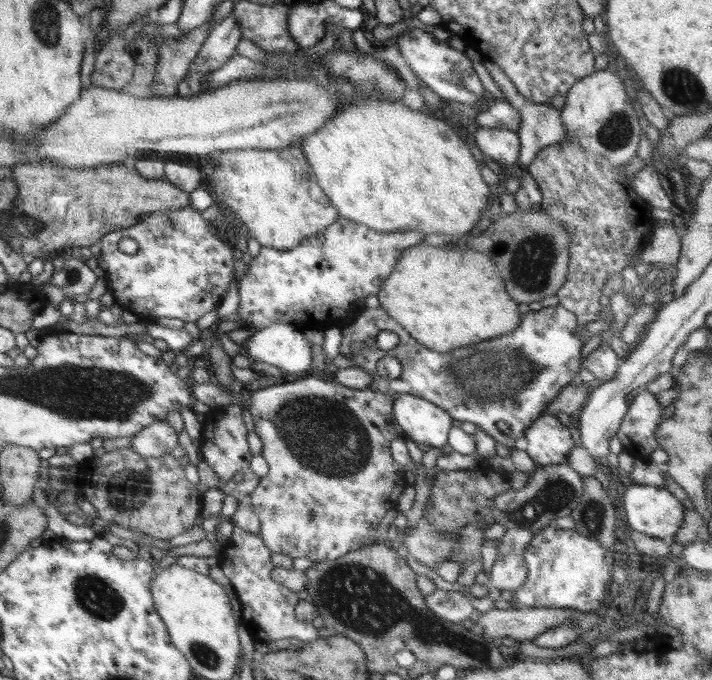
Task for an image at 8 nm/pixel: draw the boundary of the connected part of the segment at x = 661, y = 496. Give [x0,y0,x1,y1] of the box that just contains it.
[624,484,685,540]

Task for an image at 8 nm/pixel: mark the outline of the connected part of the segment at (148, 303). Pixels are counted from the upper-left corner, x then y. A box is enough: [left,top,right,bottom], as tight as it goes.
[99,207,240,323]

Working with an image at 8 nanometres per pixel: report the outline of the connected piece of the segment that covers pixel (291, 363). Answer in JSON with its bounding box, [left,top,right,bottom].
[240,322,312,377]

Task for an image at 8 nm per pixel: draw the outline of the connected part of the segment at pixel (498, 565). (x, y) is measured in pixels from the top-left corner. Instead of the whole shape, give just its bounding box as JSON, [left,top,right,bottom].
[490,554,527,591]

